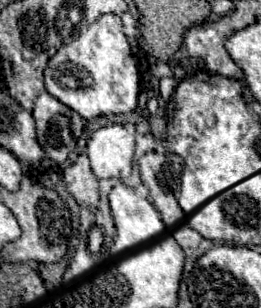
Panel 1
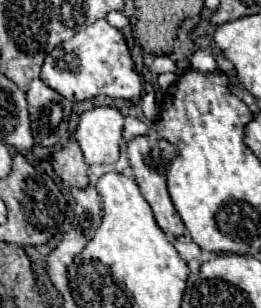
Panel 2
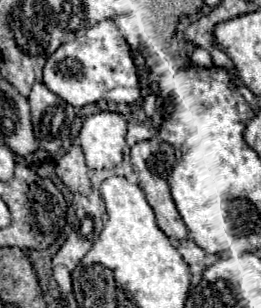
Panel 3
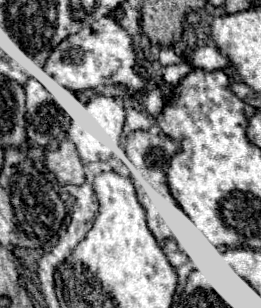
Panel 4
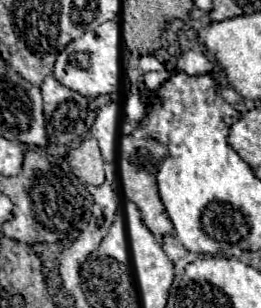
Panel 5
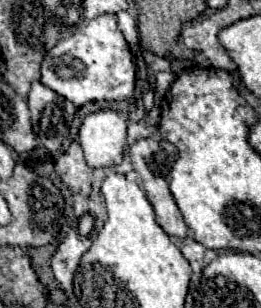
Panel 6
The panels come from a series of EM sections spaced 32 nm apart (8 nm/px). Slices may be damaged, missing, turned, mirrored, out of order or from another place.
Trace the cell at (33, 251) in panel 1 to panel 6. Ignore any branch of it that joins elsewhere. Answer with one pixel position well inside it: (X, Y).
(38, 210)

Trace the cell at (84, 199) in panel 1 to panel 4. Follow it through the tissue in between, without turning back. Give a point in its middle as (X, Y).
(64, 163)

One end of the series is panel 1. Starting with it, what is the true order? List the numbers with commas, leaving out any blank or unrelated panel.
1, 6, 3, 2, 5, 4

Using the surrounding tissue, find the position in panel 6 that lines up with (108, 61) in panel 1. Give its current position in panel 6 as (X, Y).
(105, 56)

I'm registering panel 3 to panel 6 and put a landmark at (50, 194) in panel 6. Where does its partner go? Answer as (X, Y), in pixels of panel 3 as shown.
(52, 197)

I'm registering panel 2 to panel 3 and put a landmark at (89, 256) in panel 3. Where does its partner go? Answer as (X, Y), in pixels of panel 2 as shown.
(87, 253)

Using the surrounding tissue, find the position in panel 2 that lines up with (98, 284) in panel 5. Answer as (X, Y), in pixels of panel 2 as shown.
(82, 285)

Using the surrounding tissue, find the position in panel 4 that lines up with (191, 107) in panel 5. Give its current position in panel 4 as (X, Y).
(207, 103)

